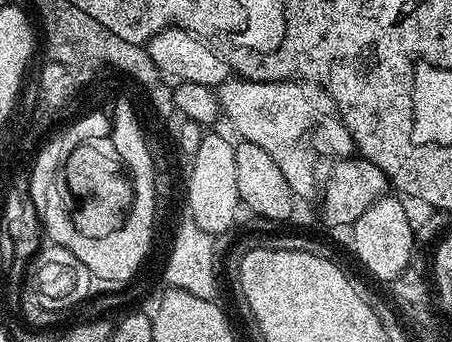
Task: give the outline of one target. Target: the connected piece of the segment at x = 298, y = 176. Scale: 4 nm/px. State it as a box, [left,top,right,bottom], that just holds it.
[215,78,354,199]

